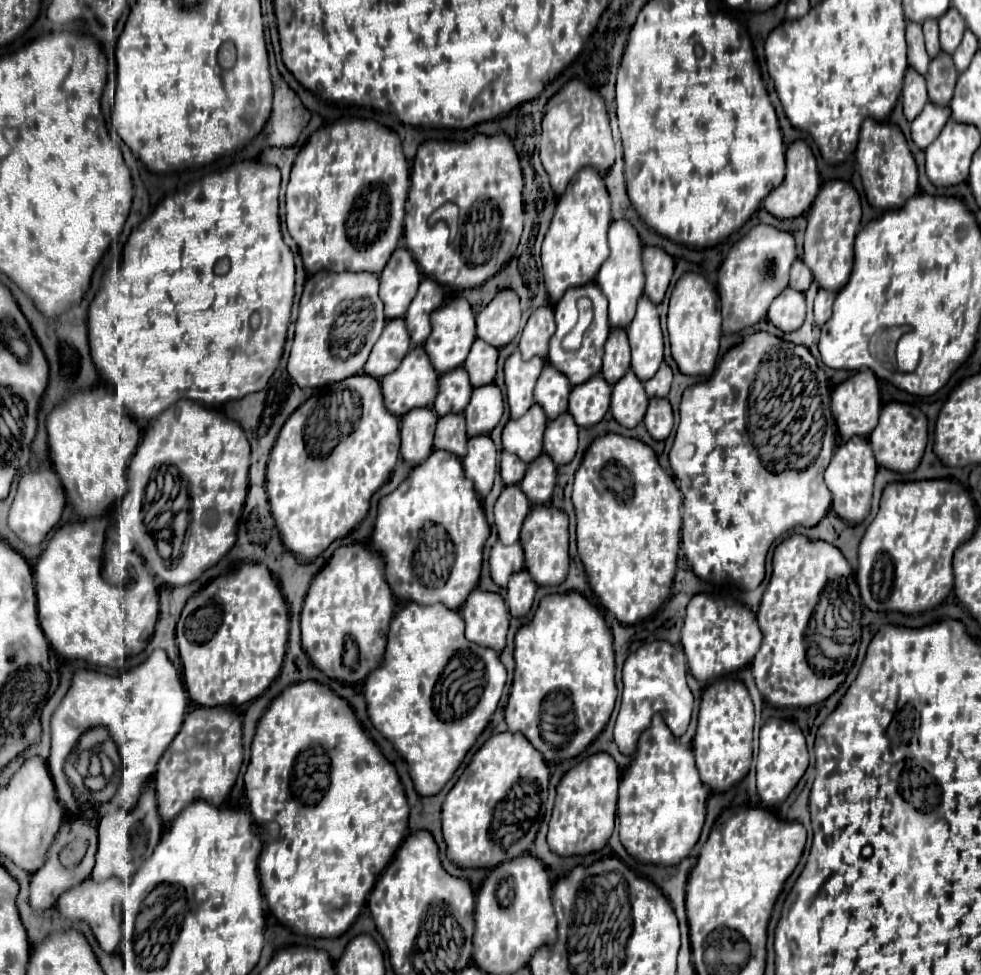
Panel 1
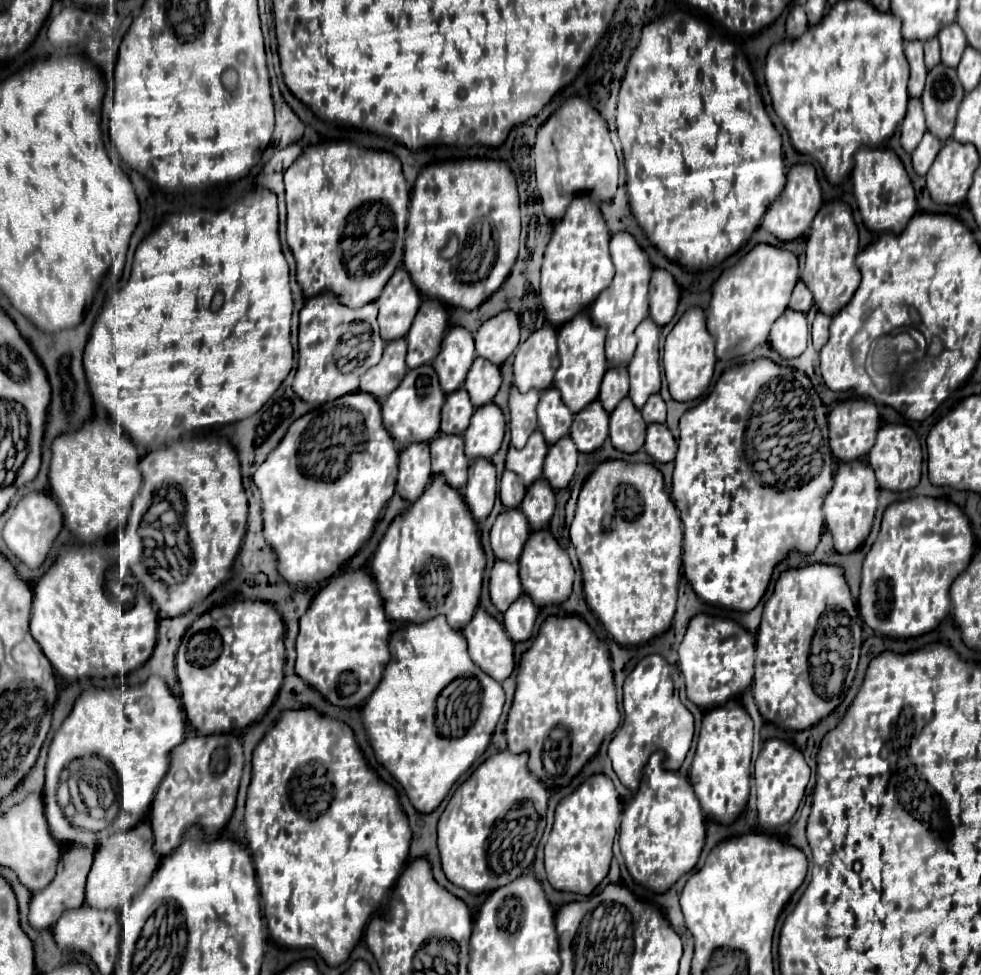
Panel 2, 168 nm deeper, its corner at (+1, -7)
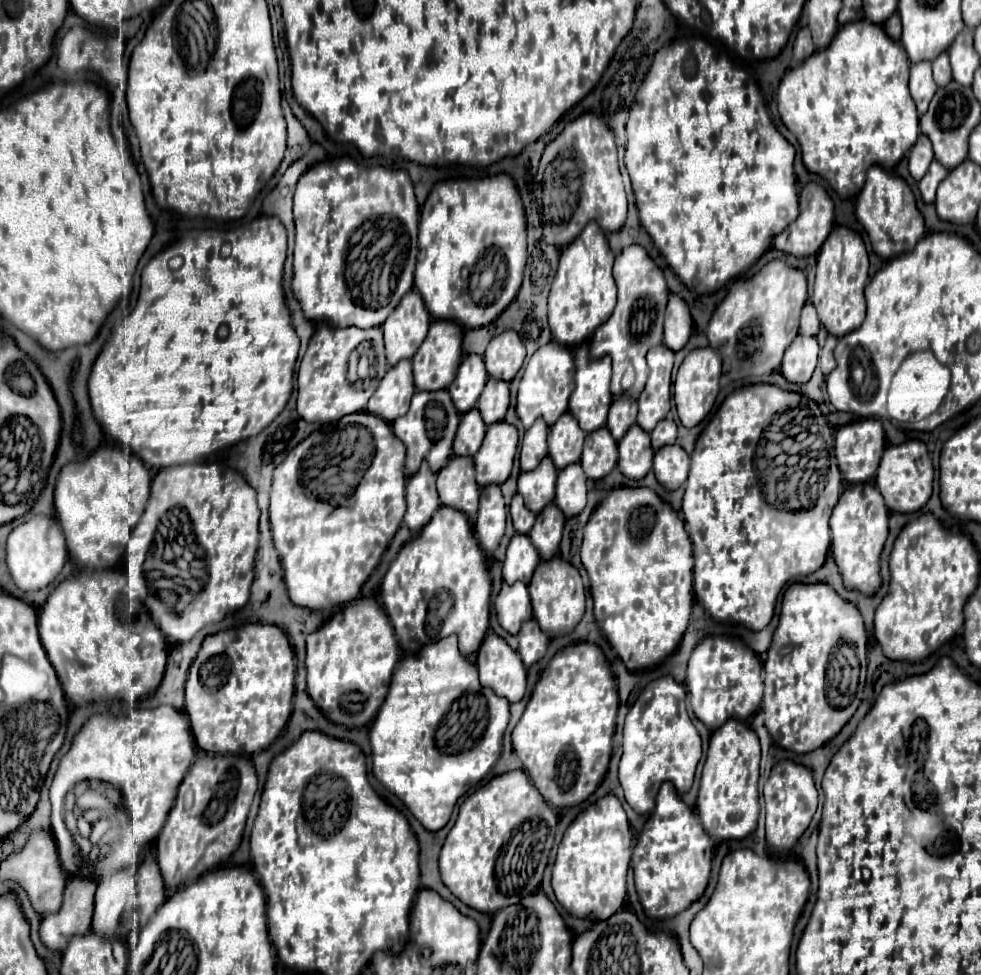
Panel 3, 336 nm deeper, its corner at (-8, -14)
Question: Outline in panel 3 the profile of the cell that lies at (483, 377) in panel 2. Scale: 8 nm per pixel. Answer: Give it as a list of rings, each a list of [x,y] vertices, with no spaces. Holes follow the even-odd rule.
[[[489,378],[479,396],[477,408],[479,408],[485,424],[501,422],[509,408],[509,382]]]

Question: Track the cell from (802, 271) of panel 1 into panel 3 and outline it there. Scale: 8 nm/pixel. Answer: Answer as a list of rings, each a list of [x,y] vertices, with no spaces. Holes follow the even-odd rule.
[[[807,302],[803,306],[803,312],[801,312],[801,334],[807,334],[807,336],[815,336],[821,328],[821,322],[819,322],[819,316],[817,316],[817,310],[811,302]]]

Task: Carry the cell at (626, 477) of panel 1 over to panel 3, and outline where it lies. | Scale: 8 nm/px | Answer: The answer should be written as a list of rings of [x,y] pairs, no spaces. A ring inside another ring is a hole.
[[[645,486],[613,488],[583,528],[581,562],[591,580],[595,620],[629,670],[659,664],[675,652],[689,624],[693,606],[693,542],[679,514],[661,500],[655,490]]]

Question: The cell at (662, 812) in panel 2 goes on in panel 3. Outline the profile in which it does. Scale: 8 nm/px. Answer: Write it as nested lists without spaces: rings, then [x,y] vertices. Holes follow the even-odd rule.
[[[663,782],[655,810],[645,822],[633,848],[633,874],[639,900],[649,918],[671,918],[697,900],[711,876],[713,838],[705,832],[695,808],[681,802],[675,786]]]

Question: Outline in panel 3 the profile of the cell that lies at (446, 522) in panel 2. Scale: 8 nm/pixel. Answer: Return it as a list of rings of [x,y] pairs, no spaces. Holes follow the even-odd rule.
[[[441,506],[423,526],[421,534],[401,548],[381,582],[383,606],[393,622],[403,650],[409,648],[411,642],[433,642],[433,638],[425,630],[425,618],[429,602],[439,590],[447,590],[449,596],[453,596],[449,620],[447,624],[443,624],[441,636],[457,634],[461,654],[473,656],[477,652],[477,644],[481,644],[489,628],[491,578],[467,516],[449,506]]]

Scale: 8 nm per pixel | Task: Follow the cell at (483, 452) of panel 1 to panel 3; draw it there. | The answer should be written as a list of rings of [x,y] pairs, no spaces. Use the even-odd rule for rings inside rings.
[[[489,484],[481,488],[479,512],[475,520],[475,534],[481,548],[489,554],[499,546],[499,540],[505,532],[507,510],[501,496],[501,488],[497,484]]]

